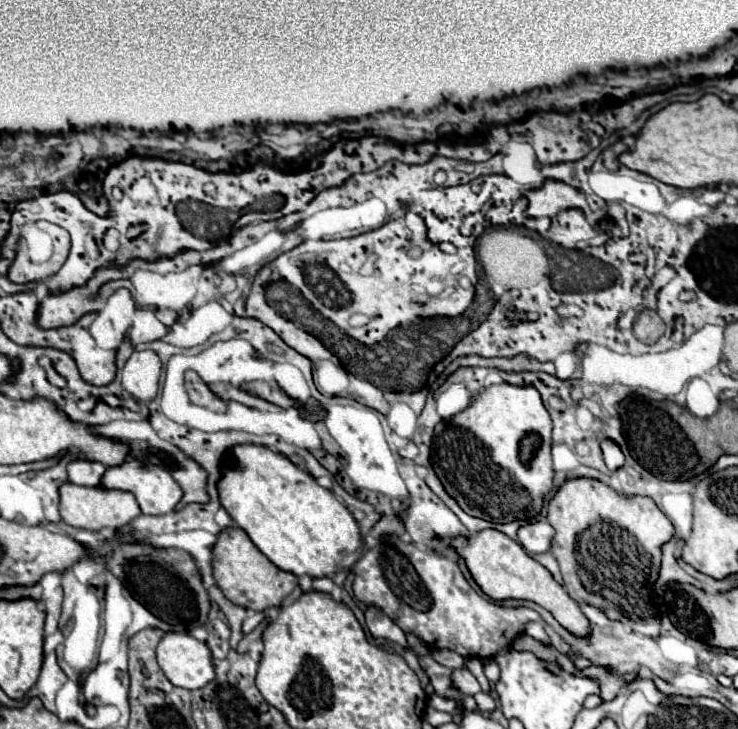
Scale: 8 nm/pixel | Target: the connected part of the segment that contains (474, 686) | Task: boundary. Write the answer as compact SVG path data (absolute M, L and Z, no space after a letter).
M466 667L452 671L452 687L464 695L474 695L480 691L480 683L476 681L476 677Z

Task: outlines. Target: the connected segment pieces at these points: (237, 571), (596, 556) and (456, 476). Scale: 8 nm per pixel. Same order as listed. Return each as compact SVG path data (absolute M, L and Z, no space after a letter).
M226 527L218 533L218 541L212 547L212 569L216 585L228 599L240 607L248 607L254 611L278 607L282 599L288 597L298 585L298 577L294 573L278 569L240 527Z
M592 477L566 479L556 495L548 501L548 521L556 529L552 539L552 555L558 559L564 587L568 595L578 603L588 603L602 609L610 619L618 619L632 627L636 633L656 637L660 631L660 617L646 595L640 595L646 583L654 583L660 569L660 545L674 535L674 527L668 517L656 507L650 497L632 495L622 497L606 483Z
M498 383L486 387L474 401L450 419L442 419L434 429L432 443L432 467L446 491L458 501L458 505L474 517L490 519L494 523L508 523L516 519L530 521L542 509L542 501L552 489L552 421L542 403L540 393L534 387L518 387L510 383Z

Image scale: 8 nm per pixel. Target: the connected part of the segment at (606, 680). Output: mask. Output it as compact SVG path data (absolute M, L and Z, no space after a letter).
M590 665L586 667L580 675L588 675L590 679L596 679L600 683L600 697L604 701L612 701L622 685L626 685L626 679L622 673L618 673L612 667L600 667L600 665Z

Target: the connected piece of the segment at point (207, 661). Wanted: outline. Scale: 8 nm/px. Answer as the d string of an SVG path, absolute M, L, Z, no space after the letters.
M166 633L158 643L158 665L172 685L200 689L214 679L212 653L208 645L188 633Z

